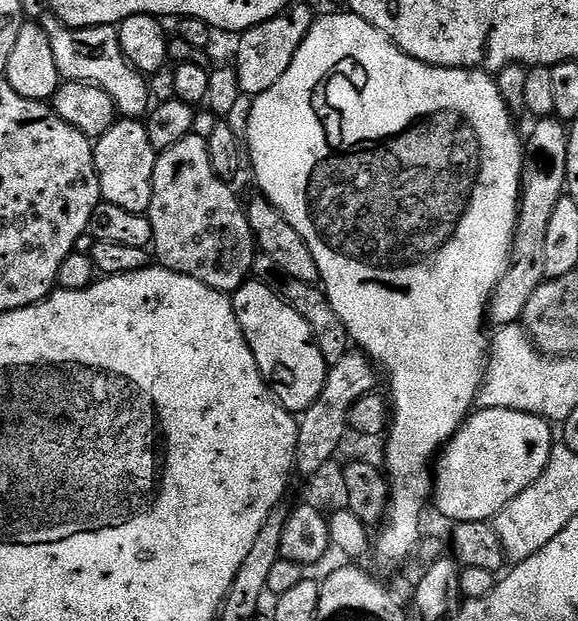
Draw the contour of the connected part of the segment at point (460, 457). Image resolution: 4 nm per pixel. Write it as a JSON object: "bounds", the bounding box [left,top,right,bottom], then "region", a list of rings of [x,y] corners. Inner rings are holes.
{"bounds":[432,407,556,523],"region":[[[484,407],[475,410],[450,438],[449,443],[442,448],[436,460],[436,466],[432,471],[433,506],[438,506],[439,513],[454,523],[493,521],[500,513],[500,509],[504,509],[504,505],[512,501],[512,497],[524,493],[524,489],[528,489],[528,485],[532,485],[532,481],[536,481],[536,477],[544,473],[550,460],[550,452],[556,446],[550,427],[551,424],[542,416],[529,415],[523,411],[513,411],[503,407],[496,409]]]}

